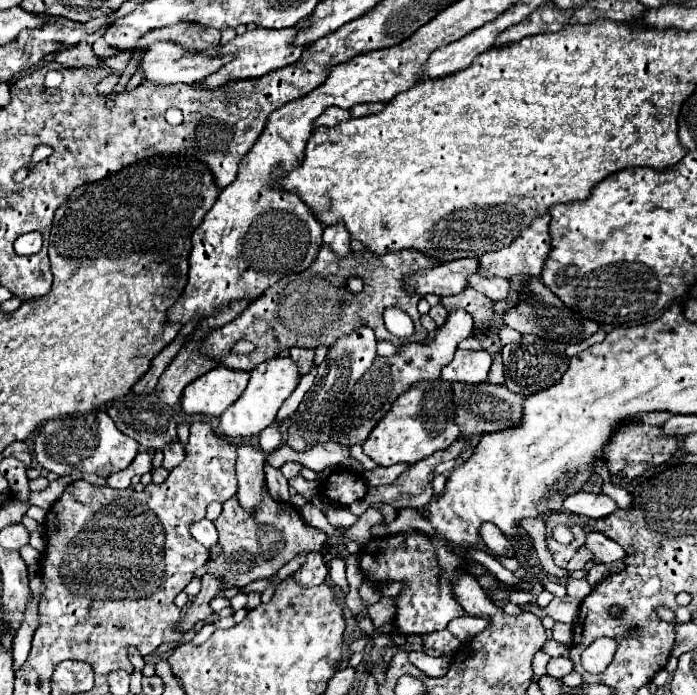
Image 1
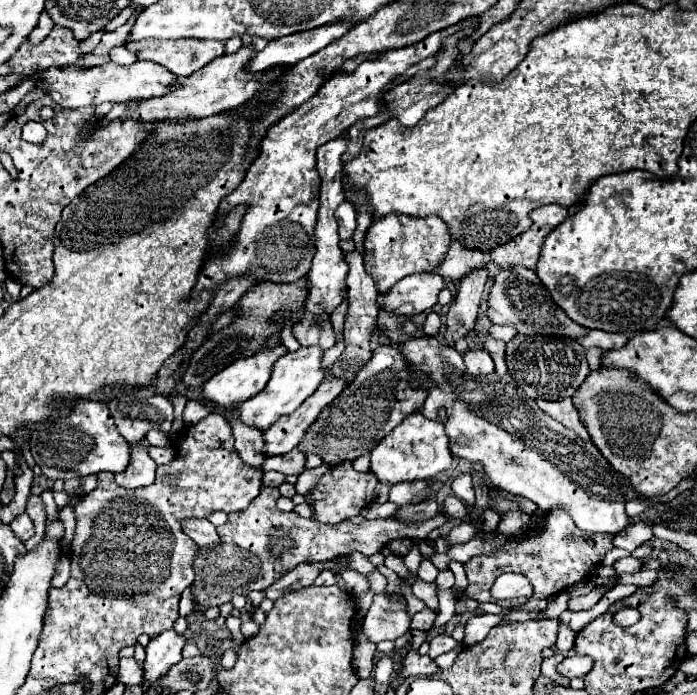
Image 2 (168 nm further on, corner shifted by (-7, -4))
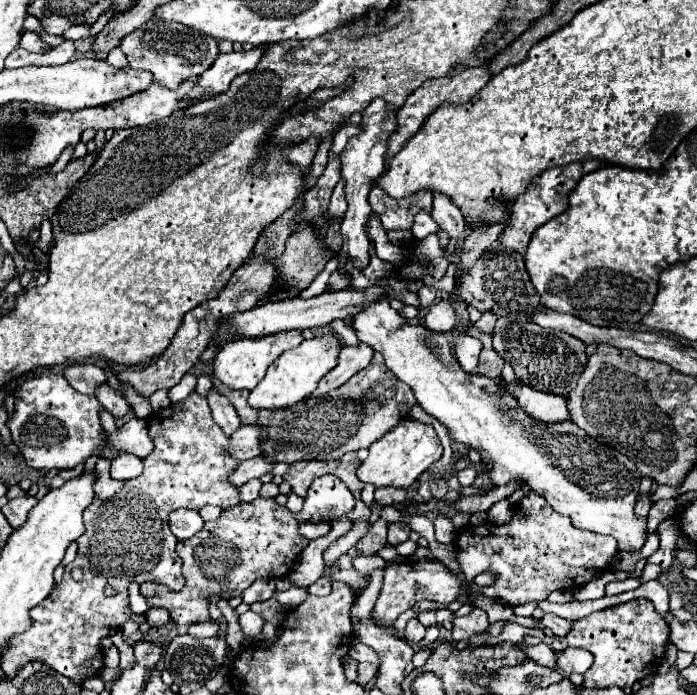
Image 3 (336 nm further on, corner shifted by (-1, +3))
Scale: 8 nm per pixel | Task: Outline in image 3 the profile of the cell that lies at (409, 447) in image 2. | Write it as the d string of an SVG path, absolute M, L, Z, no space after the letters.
M413 418L403 420L395 428L391 428L381 440L369 446L369 458L361 462L357 468L357 478L365 484L373 484L375 488L393 486L393 488L409 488L433 462L437 462L443 454L441 442L433 430L433 426L421 424Z

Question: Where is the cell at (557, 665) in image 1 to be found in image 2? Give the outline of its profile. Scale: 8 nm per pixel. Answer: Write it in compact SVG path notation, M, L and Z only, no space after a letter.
M567 655L559 665L557 665L557 673L563 677L583 677L591 671L593 667L593 659L591 657L579 657L579 655Z

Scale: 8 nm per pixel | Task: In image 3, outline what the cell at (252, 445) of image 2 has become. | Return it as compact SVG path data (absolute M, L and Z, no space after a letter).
M215 388L209 390L207 400L209 400L211 412L213 412L213 420L221 426L221 430L223 430L227 436L231 436L231 434L241 426L235 408L233 408L231 402L229 402L223 394L219 394Z

